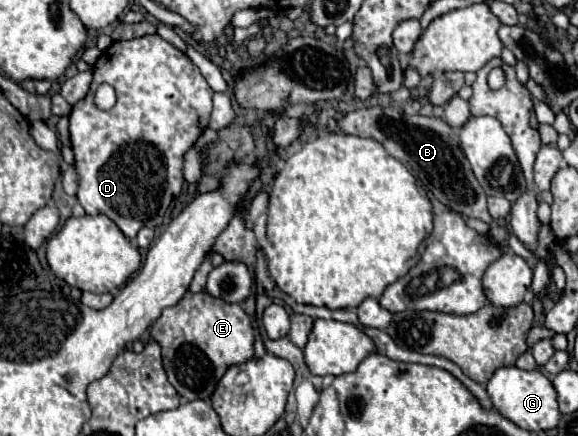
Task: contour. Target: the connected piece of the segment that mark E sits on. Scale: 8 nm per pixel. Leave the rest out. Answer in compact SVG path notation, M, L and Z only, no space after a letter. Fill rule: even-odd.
M189 291L177 305L163 309L151 327L151 337L161 345L169 383L189 401L207 399L227 367L253 357L253 325L249 315L241 305L229 305L205 291Z

